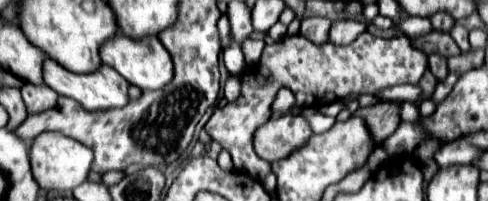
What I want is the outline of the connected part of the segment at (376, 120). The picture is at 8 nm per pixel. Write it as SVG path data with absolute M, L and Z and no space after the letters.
M386 101L386 103L372 105L372 107L362 107L354 115L364 119L376 145L380 145L388 135L392 135L396 131L396 127L400 125L398 101L394 101L394 103Z

